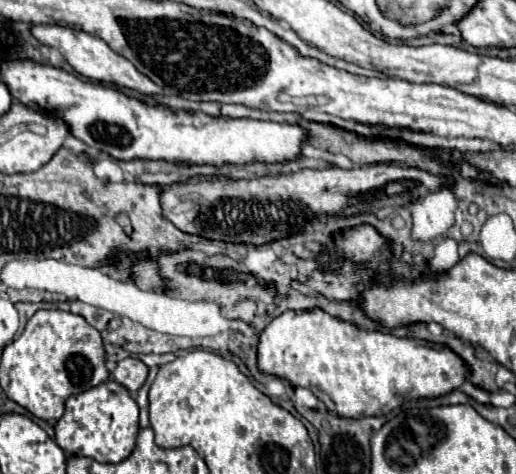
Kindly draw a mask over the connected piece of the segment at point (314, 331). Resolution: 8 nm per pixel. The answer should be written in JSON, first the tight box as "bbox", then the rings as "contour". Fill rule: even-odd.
{"bbox":[258,309,468,417],"contour":[[[322,309],[310,311],[286,311],[272,319],[260,335],[258,343],[258,367],[262,373],[288,379],[296,387],[310,389],[328,411],[340,417],[382,417],[400,407],[402,401],[434,399],[456,391],[468,379],[468,365],[456,357],[448,345],[430,343],[414,337],[394,337],[382,331],[358,329],[350,321],[336,319]]]}

